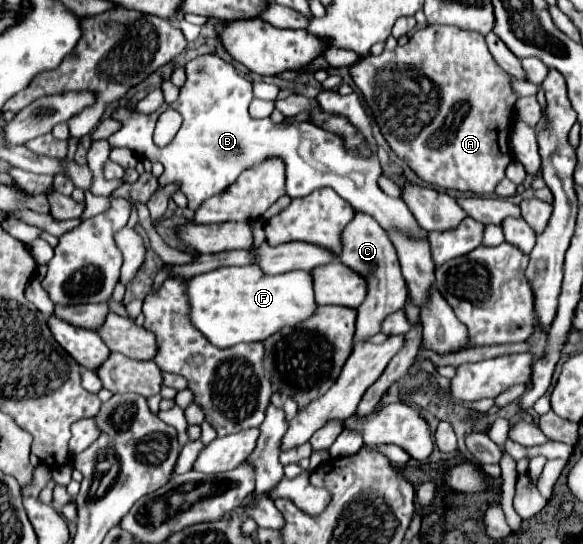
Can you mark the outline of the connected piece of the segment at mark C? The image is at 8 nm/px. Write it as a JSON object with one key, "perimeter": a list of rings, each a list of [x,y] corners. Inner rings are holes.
{"perimeter":[[[357,212],[353,222],[347,224],[347,230],[343,232],[341,262],[367,282],[367,296],[357,308],[357,332],[355,332],[355,342],[363,342],[365,338],[379,332],[381,322],[389,314],[403,308],[403,304],[407,302],[407,284],[401,274],[399,260],[387,232],[373,218],[367,218],[365,214]]]}

